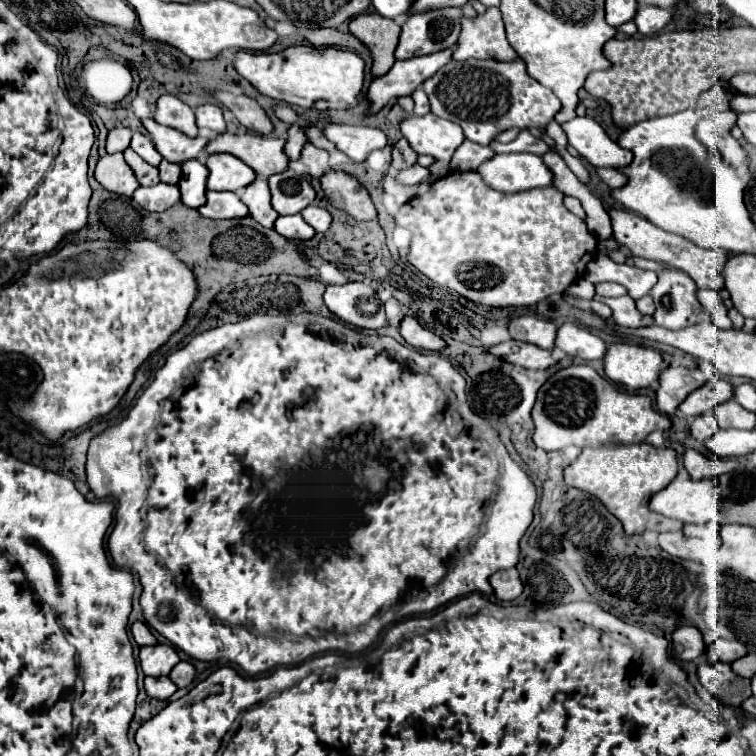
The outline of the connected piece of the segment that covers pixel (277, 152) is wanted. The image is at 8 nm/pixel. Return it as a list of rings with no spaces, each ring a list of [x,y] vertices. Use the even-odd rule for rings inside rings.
[[[221,134],[209,142],[207,154],[227,152],[243,160],[249,168],[255,170],[257,176],[273,176],[289,168],[289,158],[283,150],[285,140],[263,138],[257,134]]]

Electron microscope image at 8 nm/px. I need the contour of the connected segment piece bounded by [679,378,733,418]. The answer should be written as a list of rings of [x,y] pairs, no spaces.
[[[713,378],[683,400],[683,404],[679,406],[679,414],[685,418],[695,418],[699,414],[713,410],[721,402],[729,402],[731,398],[733,398],[733,386],[723,378]]]

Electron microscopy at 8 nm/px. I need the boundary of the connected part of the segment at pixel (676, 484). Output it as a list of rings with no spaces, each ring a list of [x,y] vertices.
[[[673,480],[651,498],[649,510],[681,522],[703,522],[701,510],[717,502],[717,494],[711,480]]]

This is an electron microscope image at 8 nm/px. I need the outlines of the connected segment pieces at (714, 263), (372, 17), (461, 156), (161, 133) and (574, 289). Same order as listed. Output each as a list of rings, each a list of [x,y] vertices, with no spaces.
[[[611,208],[609,210],[609,218],[611,218],[611,226],[613,226],[613,238],[621,246],[627,246],[631,256],[653,260],[653,262],[659,262],[659,264],[663,264],[667,268],[687,272],[687,276],[693,278],[693,282],[697,284],[699,290],[711,288],[711,290],[719,292],[725,286],[723,284],[723,274],[721,274],[723,272],[723,264],[727,260],[727,252],[725,250],[699,248],[693,242],[689,242],[689,240],[685,240],[685,238],[681,238],[677,234],[665,232],[659,226],[651,224],[649,220],[637,216],[635,212],[627,212],[623,208]]]
[[[359,14],[349,22],[349,32],[367,44],[371,52],[373,78],[383,76],[395,64],[393,52],[399,40],[399,30],[401,28],[395,20],[387,20],[379,14]]]
[[[465,140],[459,150],[455,150],[453,160],[451,160],[451,170],[467,172],[467,170],[477,170],[481,162],[489,160],[493,156],[493,150],[489,146],[479,146],[475,142]]]
[[[151,118],[143,120],[143,126],[153,136],[155,148],[159,150],[159,154],[167,162],[175,162],[175,164],[183,164],[183,162],[187,162],[191,158],[197,160],[201,156],[201,152],[205,152],[205,146],[209,142],[209,138],[205,138],[205,136],[189,138],[189,136],[181,134],[179,130],[173,130],[173,128],[157,124]]]
[[[577,280],[571,284],[571,288],[567,290],[567,294],[573,294],[573,296],[579,296],[583,300],[591,300],[595,296],[595,288],[593,284],[585,282],[585,280]]]

